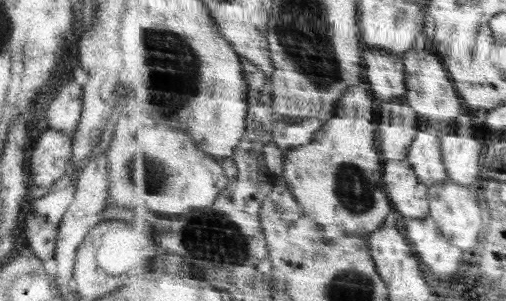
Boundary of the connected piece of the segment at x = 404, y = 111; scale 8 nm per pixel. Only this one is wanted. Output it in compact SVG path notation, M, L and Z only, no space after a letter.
M404 99L383 105L380 134L384 158L386 162L407 160L412 142L421 130L419 113Z

